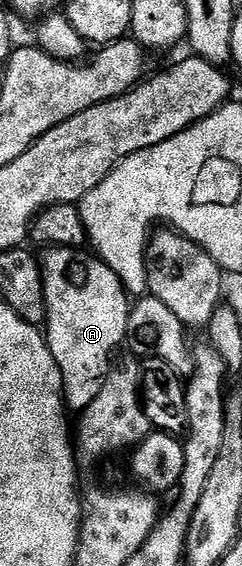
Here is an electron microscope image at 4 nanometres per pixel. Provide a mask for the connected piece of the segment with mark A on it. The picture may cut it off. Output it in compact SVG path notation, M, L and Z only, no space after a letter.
M49 246L40 257L44 334L62 375L65 406L80 413L98 397L112 369L112 355L127 342L130 295L106 262L87 250Z

